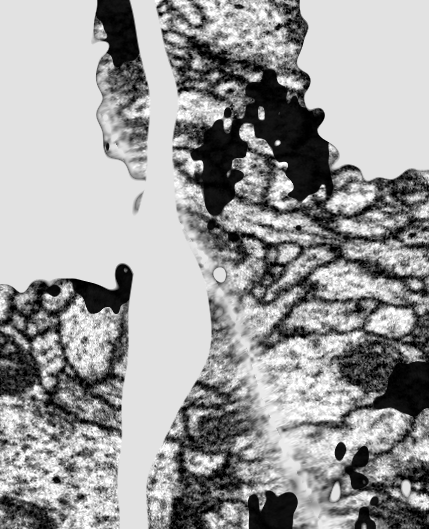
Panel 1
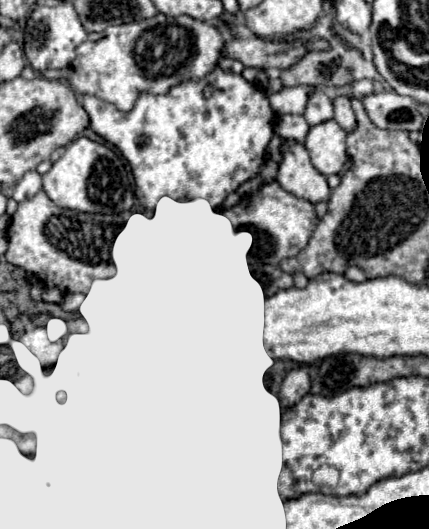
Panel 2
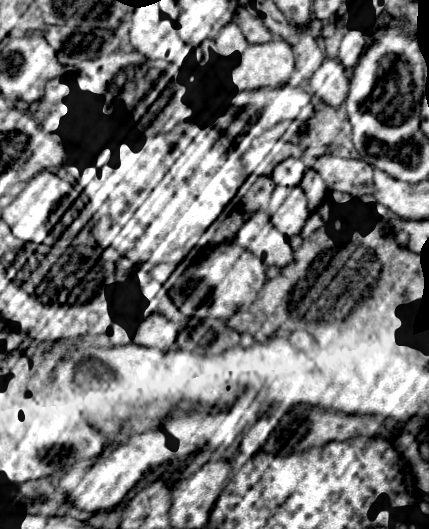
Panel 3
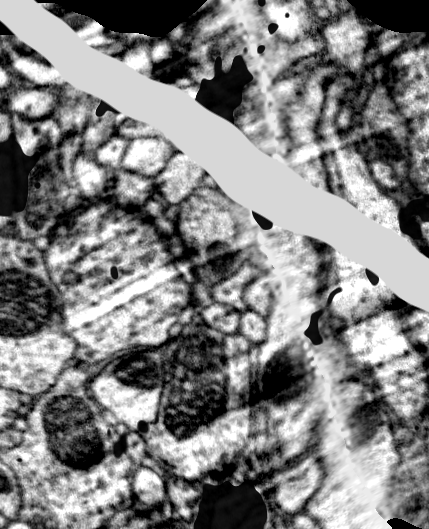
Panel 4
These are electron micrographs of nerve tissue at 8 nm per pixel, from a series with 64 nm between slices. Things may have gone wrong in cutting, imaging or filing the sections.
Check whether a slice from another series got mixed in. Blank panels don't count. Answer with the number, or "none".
1

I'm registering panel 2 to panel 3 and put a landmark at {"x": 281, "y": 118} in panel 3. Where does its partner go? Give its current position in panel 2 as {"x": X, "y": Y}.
{"x": 310, "y": 59}

